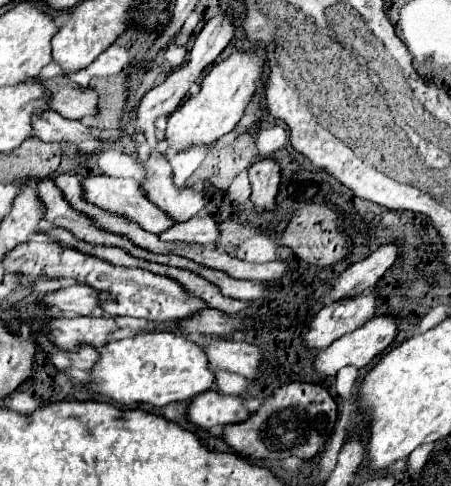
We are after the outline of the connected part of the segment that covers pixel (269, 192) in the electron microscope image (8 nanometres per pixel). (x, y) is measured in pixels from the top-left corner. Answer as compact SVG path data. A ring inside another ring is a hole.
M264 158L260 162L254 162L250 166L250 186L252 194L250 200L258 210L270 210L274 208L274 198L278 194L280 186L280 166L272 158Z

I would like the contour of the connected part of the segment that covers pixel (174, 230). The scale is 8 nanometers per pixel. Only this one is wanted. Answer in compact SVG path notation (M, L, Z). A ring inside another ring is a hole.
M212 216L206 218L190 218L178 226L168 228L162 236L162 240L184 240L184 242L194 242L194 244L208 244L214 246L214 242L220 240L220 228L218 222Z

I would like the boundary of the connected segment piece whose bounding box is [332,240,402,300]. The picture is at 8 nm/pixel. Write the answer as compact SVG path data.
M396 240L394 244L384 244L376 252L372 252L368 258L352 264L346 272L340 274L334 286L332 298L340 300L346 296L362 294L364 290L374 286L382 278L382 274L394 266L400 254L400 248L402 248L402 242Z

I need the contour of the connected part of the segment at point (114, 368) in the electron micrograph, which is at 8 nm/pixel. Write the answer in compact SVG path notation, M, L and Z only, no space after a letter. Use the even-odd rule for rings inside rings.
M175 329L172 332L146 332L132 338L116 340L100 350L100 360L92 368L92 390L106 394L126 408L134 402L148 402L154 406L166 406L178 400L192 400L198 394L210 390L216 384L214 370L200 344L186 340Z

